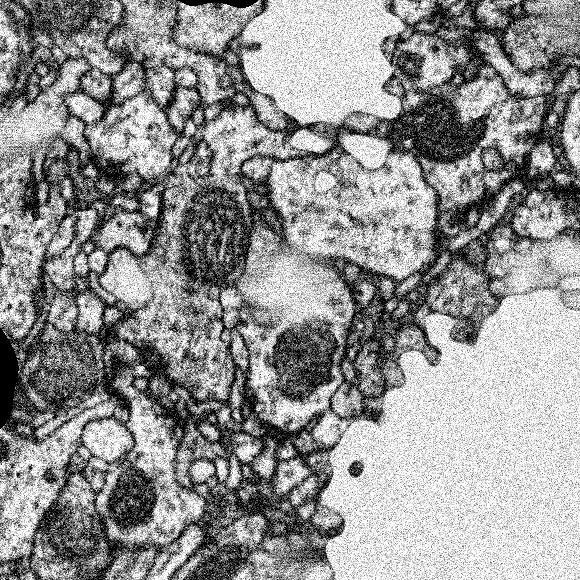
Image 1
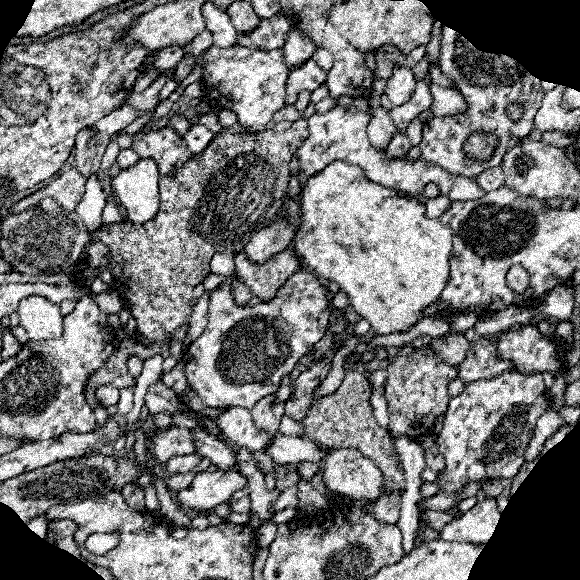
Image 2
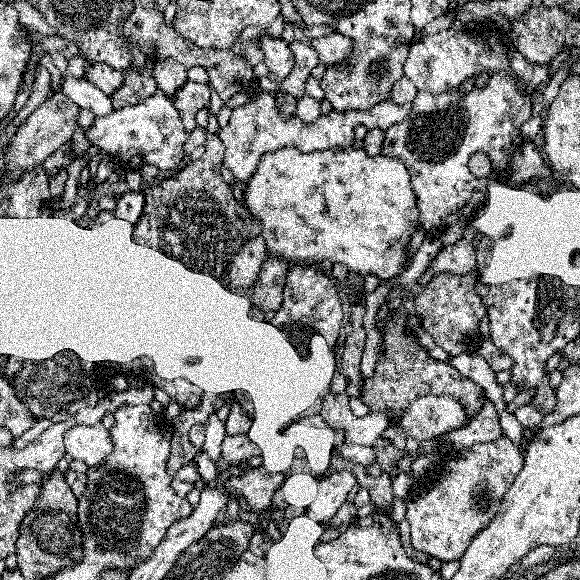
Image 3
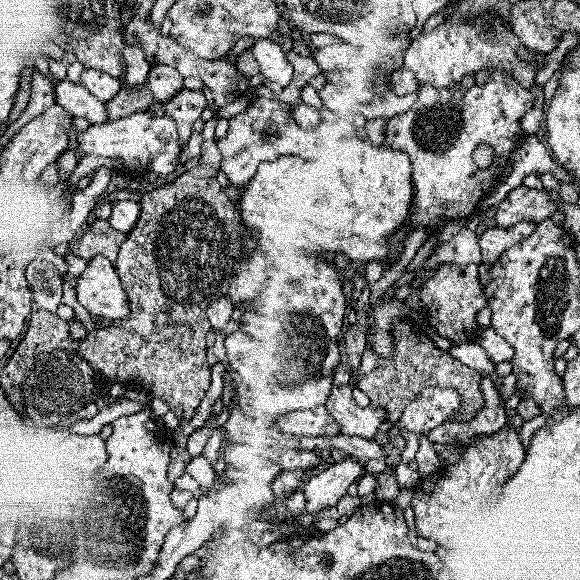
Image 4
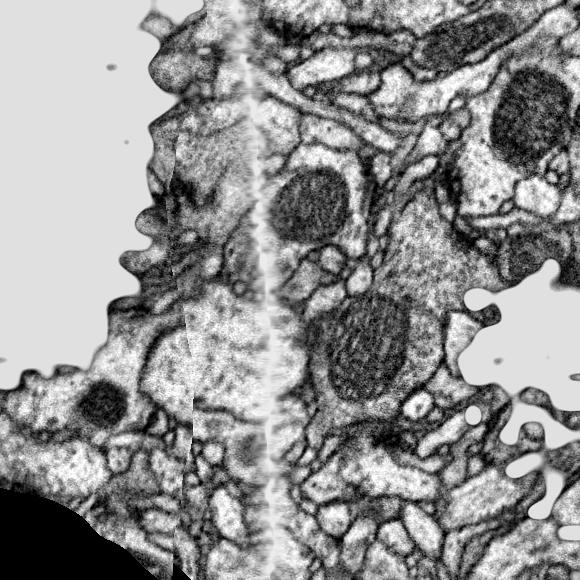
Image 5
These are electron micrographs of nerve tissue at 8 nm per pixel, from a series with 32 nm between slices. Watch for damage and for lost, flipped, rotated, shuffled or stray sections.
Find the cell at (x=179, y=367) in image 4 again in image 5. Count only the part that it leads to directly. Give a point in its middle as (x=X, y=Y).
(x=374, y=351)

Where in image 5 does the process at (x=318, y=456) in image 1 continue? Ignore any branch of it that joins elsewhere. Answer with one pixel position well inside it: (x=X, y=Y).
(x=362, y=105)

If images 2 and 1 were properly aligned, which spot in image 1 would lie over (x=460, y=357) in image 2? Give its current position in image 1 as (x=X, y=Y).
(x=485, y=257)

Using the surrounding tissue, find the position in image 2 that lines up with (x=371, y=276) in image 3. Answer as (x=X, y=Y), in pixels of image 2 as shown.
(x=367, y=320)

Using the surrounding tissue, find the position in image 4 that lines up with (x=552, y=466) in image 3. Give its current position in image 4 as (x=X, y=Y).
(x=554, y=457)

